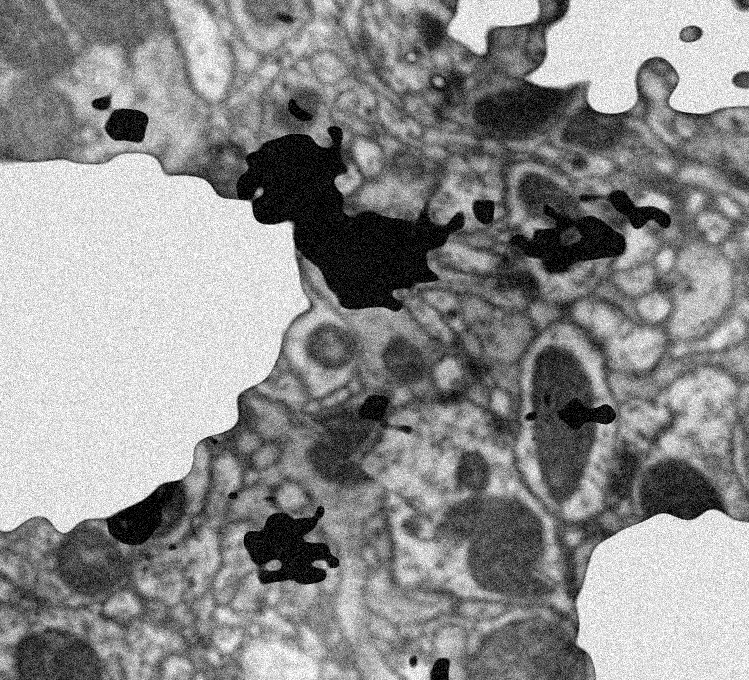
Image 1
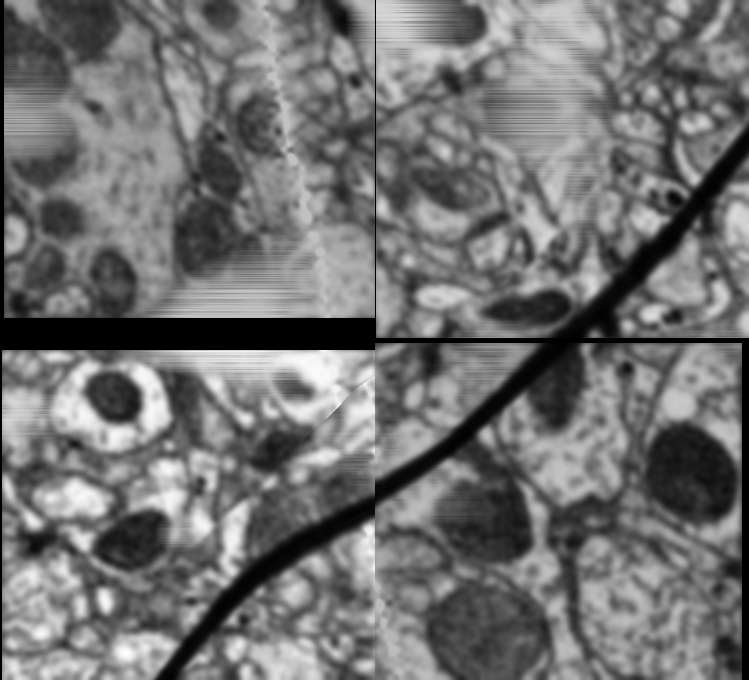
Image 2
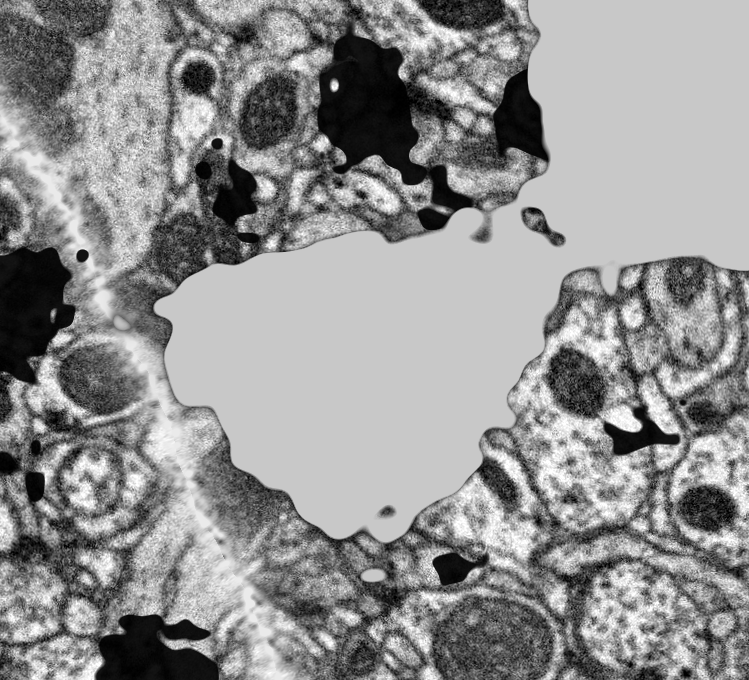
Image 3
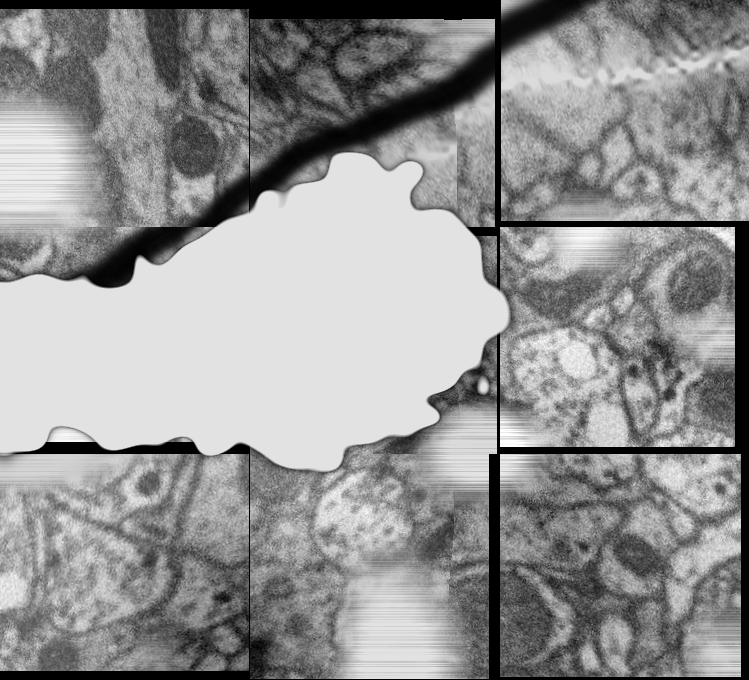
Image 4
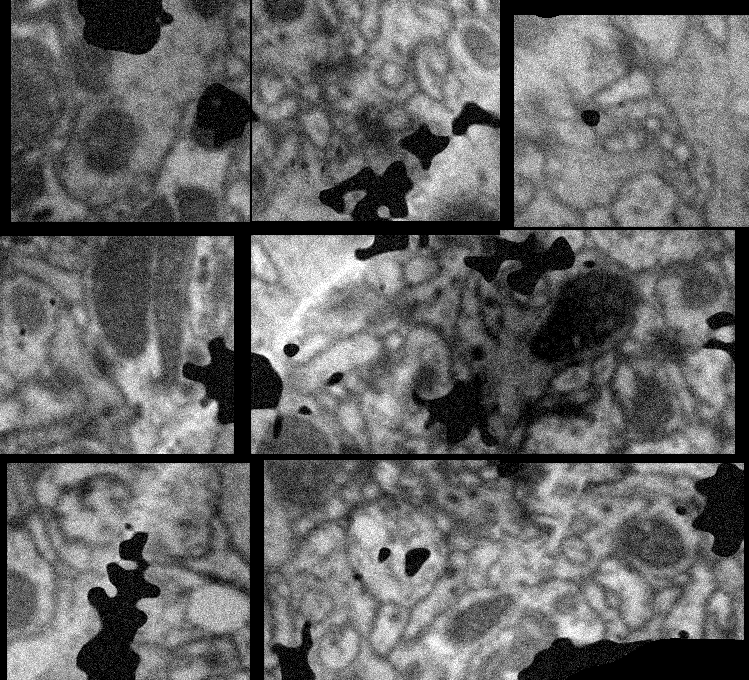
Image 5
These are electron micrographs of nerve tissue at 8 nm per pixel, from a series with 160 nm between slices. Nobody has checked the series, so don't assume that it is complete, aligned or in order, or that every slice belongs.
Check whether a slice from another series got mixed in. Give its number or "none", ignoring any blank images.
none

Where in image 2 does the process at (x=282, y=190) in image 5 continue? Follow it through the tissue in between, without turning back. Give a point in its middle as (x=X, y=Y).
(x=368, y=284)

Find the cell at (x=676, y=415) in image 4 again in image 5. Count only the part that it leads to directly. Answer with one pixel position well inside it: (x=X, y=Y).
(x=707, y=371)

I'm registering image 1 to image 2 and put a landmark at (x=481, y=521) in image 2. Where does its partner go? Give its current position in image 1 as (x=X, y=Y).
(x=497, y=539)

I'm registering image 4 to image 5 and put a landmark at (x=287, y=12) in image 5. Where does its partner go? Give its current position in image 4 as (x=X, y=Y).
(x=236, y=60)

